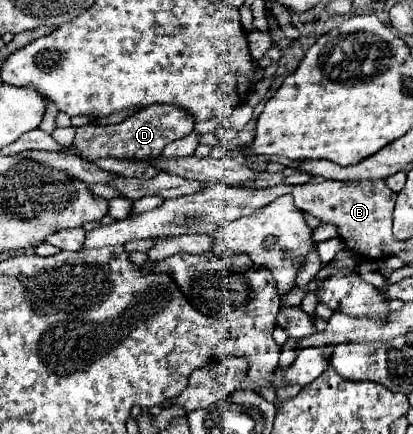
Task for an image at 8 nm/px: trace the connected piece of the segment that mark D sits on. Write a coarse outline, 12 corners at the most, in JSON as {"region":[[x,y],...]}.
{"region":[[150,105],[118,125],[78,127],[88,161],[158,157],[194,129],[172,105]]}

